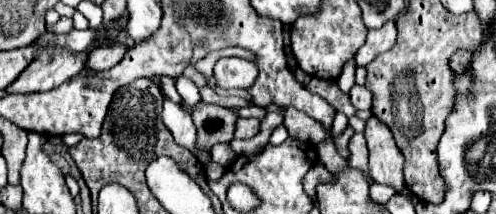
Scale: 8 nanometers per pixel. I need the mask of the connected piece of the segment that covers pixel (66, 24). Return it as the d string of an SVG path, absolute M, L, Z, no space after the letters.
M61 17L55 25L46 24L47 31L62 34L67 33L73 28L73 21L71 18Z

